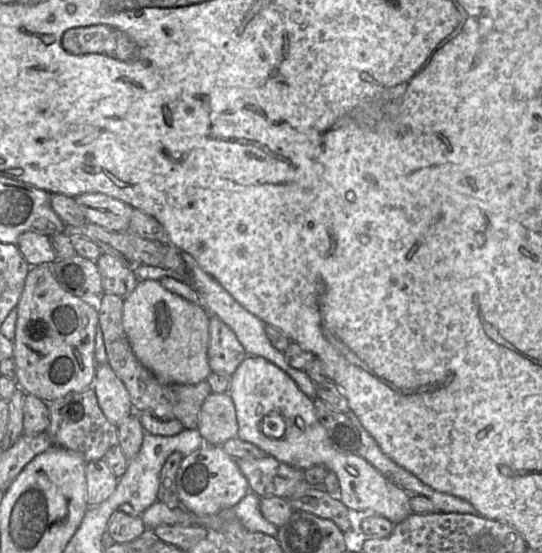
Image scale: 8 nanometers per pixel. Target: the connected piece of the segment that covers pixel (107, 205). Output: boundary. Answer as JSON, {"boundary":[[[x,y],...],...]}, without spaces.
{"boundary":[[[87,193],[74,197],[84,212],[87,223],[108,231],[129,232],[132,207],[102,193]]]}

